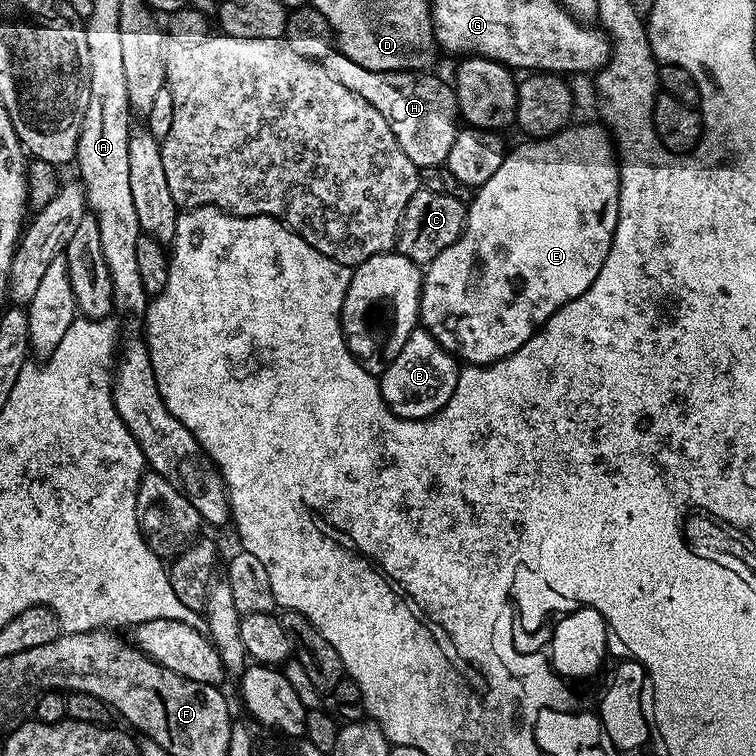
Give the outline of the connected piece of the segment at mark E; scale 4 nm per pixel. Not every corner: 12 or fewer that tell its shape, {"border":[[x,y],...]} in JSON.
{"border":[[597,124],[511,149],[423,269],[457,361],[590,290],[620,165]]}

